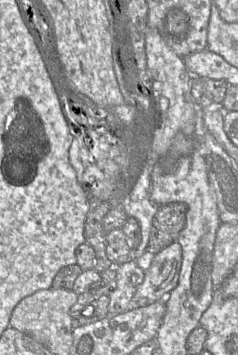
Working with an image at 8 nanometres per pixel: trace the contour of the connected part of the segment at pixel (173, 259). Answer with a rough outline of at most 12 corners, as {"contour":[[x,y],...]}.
{"contour":[[182,248],[155,254],[130,309],[165,301],[177,286]]}

